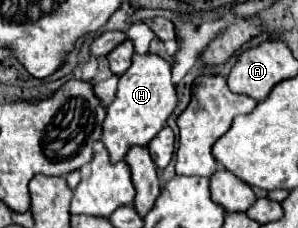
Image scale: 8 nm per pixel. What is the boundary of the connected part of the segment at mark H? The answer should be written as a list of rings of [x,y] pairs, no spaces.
[[[135,54],[133,66],[121,76],[117,96],[107,108],[107,118],[103,122],[103,144],[107,146],[111,160],[123,160],[129,146],[147,146],[151,138],[159,134],[167,118],[177,108],[177,86],[171,80],[171,62],[163,60],[159,54]]]

